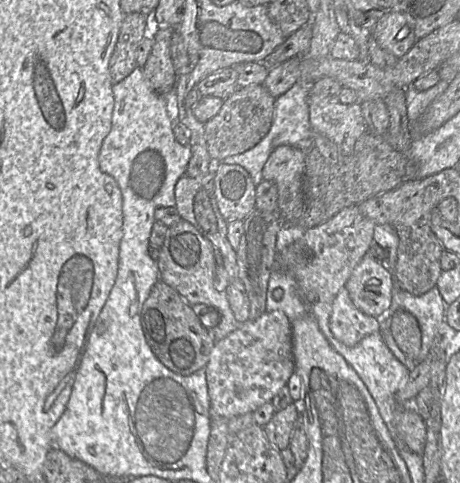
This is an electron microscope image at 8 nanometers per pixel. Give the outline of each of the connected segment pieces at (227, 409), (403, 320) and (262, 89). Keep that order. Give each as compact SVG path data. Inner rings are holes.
M266 312L254 321L241 324L216 342L205 366L210 421L212 414L230 420L238 415L253 413L287 385L295 372L291 327L290 320L283 312Z
M397 310L391 318L390 330L404 354L416 361L421 351L422 334L415 316L406 310Z
M252 84L235 91L224 100L217 115L204 124L207 149L213 161L248 151L257 145L269 132L275 109L276 98L264 84Z

